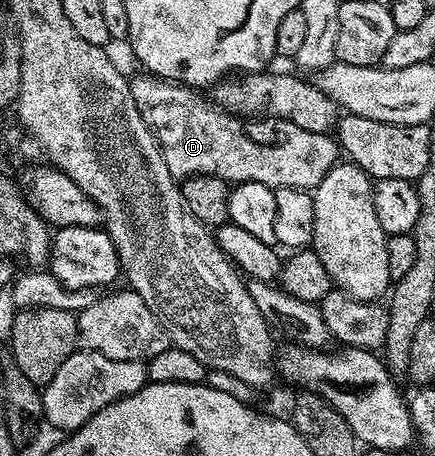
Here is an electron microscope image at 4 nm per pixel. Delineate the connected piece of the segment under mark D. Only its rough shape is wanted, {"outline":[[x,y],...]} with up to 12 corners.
{"outline":[[149,73],[132,101],[179,181],[313,192],[333,134],[236,116]]}

